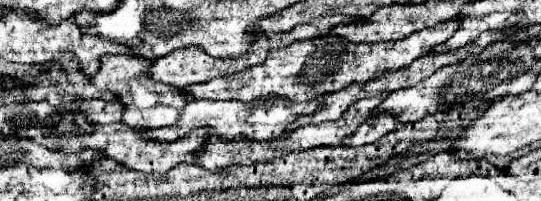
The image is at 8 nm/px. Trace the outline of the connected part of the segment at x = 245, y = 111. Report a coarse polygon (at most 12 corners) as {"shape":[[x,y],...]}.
{"shape":[[324,95],[292,103],[284,97],[192,101],[178,125],[146,133],[160,141],[198,127],[222,139],[284,137]]}

